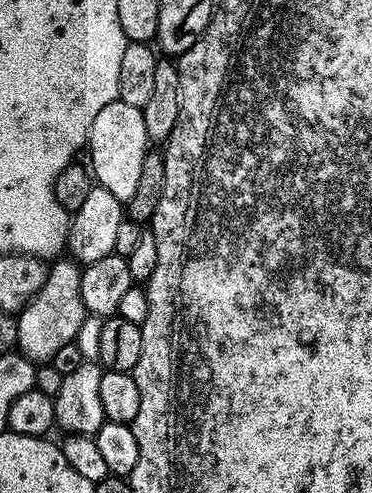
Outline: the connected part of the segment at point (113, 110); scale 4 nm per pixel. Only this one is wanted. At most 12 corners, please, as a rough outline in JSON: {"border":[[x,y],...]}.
{"border":[[116,99],[92,122],[97,187],[129,202],[148,141],[141,108]]}

